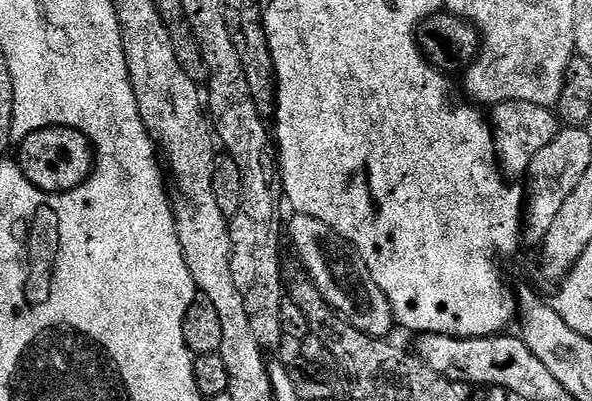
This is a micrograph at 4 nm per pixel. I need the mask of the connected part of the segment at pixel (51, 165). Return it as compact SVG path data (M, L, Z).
M46 126L17 143L16 161L24 176L45 194L66 194L84 184L94 170L94 147L80 131L64 126Z

